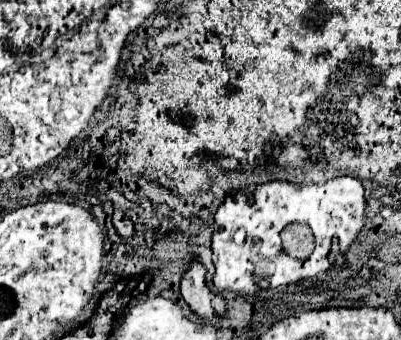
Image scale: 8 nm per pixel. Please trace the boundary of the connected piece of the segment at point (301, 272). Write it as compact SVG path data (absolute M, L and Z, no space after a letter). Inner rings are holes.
M341 176L321 186L295 186L289 182L269 182L255 188L253 194L227 194L215 214L213 232L213 284L217 290L233 290L253 296L267 288L279 288L309 278L315 266L331 266L329 254L333 244L345 256L367 222L367 200L363 184L357 178ZM291 222L305 222L315 232L315 252L307 262L293 260L281 248L281 230Z

